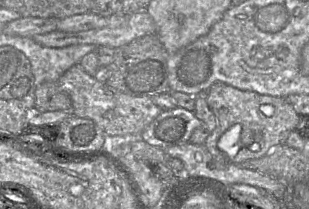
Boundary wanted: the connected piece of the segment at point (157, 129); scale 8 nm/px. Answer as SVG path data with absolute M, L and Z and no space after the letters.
M180 107L162 112L142 131L140 137L146 143L166 149L190 142L193 131L201 121L193 111Z

